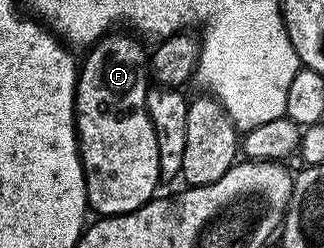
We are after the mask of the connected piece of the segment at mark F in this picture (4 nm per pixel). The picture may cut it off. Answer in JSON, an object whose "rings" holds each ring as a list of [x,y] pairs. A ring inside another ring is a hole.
{"rings":[[[110,32],[90,49],[77,73],[75,110],[76,134],[79,154],[83,162],[89,209],[99,217],[129,214],[151,201],[161,183],[158,142],[146,112],[145,96],[148,93],[148,56],[141,44],[126,34]]]}

